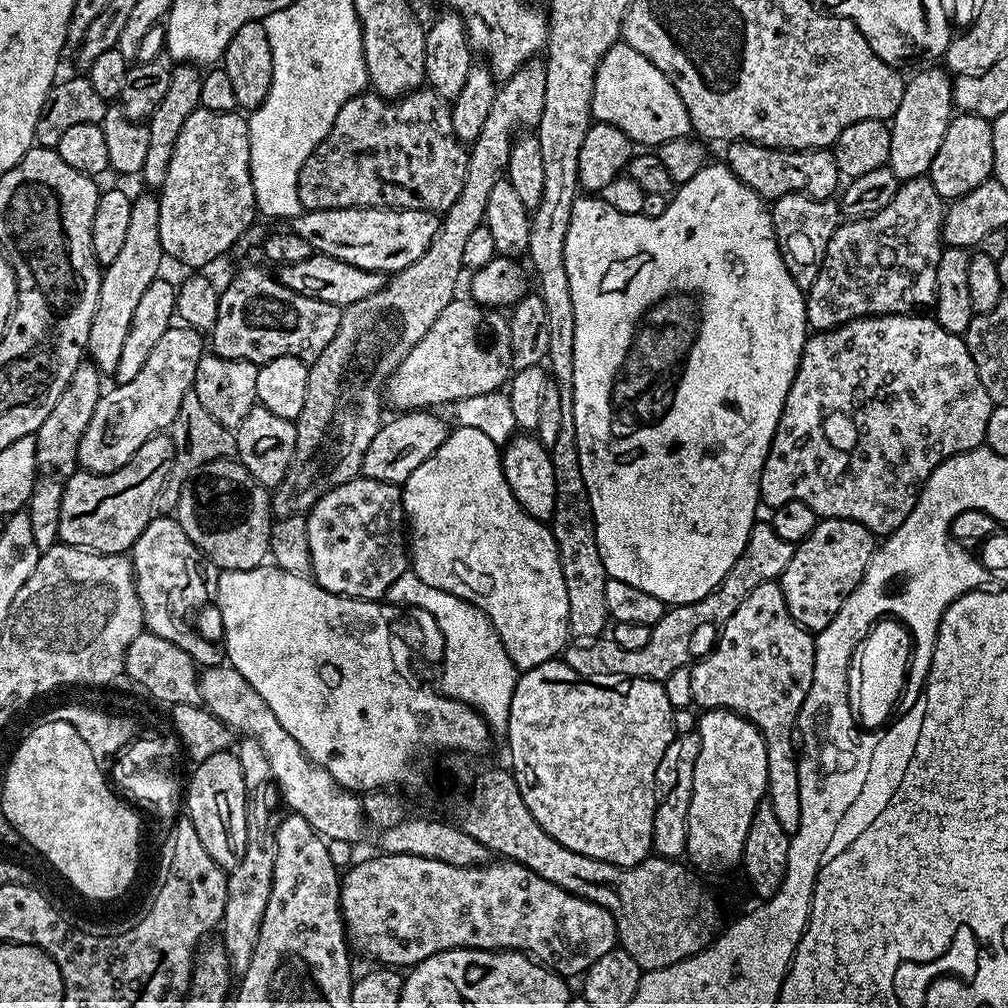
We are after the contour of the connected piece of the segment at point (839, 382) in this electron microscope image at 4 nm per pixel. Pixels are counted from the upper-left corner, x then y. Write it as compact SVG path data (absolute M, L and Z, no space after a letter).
M901 314L898 316L863 316L846 322L837 328L825 332L813 331L804 341L800 355L800 365L794 382L786 394L784 409L760 475L760 499L769 509L782 506L786 502L806 502L817 517L830 520L853 520L866 526L877 537L884 538L891 534L914 510L920 489L930 478L930 474L943 460L963 452L972 452L986 441L986 426L994 405L978 378L974 358L970 358L968 343L963 335L946 330L935 318L928 314Z

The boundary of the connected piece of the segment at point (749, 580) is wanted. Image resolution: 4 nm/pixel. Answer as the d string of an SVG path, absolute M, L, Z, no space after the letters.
M757 522L752 525L742 554L736 559L734 566L730 566L726 578L722 578L718 587L698 602L669 607L665 611L664 617L658 623L651 625L650 642L646 642L646 646L642 646L642 650L622 650L622 646L618 646L618 642L614 642L611 638L597 638L591 642L577 643L575 645L577 648L572 648L573 646L565 647L562 659L579 676L585 678L628 676L627 678L632 680L659 680L663 682L667 676L674 674L674 670L689 667L702 659L708 652L711 652L720 635L720 629L730 618L730 614L734 614L734 610L738 610L738 606L742 606L742 602L746 602L746 598L750 598L750 593L757 586L762 586L762 582L779 581L780 575L784 573L786 566L790 566L790 558L794 558L795 553L796 545L786 542L786 538L779 536L771 522L764 522L764 524Z

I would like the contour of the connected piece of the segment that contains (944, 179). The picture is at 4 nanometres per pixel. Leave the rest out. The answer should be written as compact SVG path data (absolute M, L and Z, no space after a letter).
M962 112L953 115L946 130L946 138L942 138L942 146L938 146L938 154L934 154L934 162L930 162L926 175L932 181L934 190L938 190L940 197L946 202L951 202L962 194L970 194L974 186L982 186L982 182L989 180L993 175L993 166L992 121Z

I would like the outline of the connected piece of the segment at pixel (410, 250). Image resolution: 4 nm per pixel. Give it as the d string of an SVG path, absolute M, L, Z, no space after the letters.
M331 208L330 210L301 211L291 221L290 231L310 242L313 253L338 258L362 270L395 274L406 270L434 242L441 217L435 212L409 208Z

